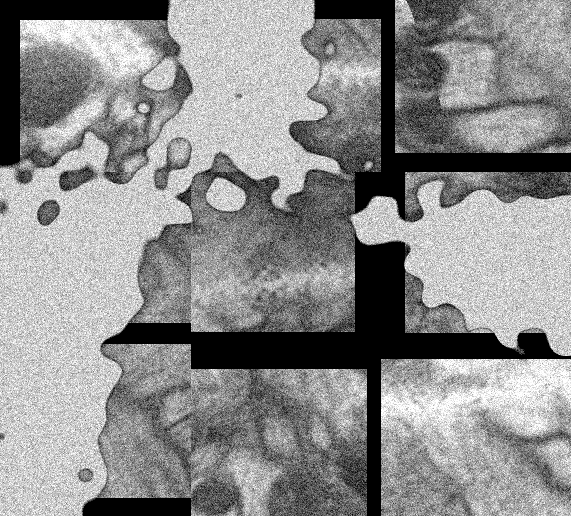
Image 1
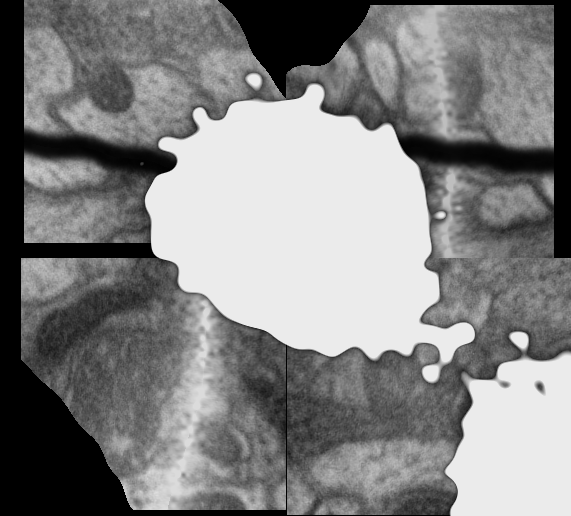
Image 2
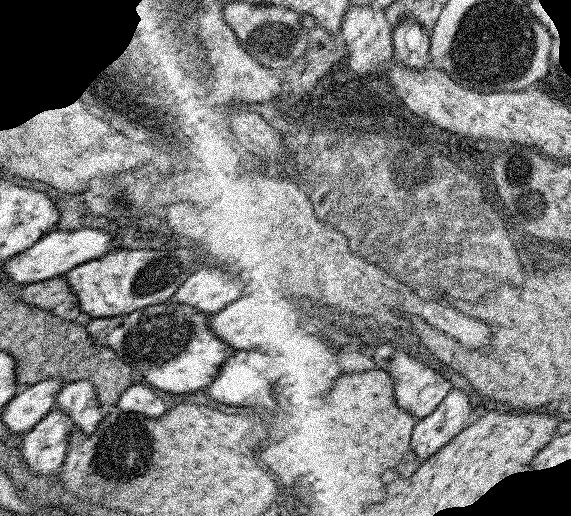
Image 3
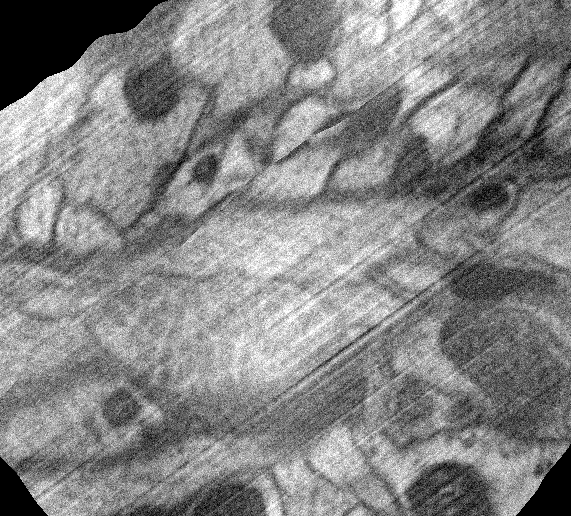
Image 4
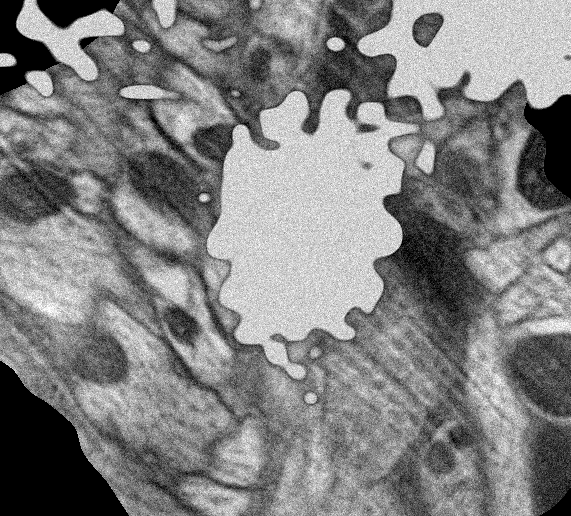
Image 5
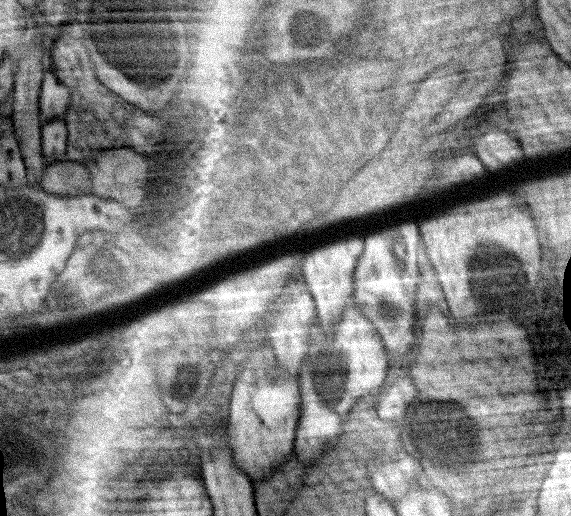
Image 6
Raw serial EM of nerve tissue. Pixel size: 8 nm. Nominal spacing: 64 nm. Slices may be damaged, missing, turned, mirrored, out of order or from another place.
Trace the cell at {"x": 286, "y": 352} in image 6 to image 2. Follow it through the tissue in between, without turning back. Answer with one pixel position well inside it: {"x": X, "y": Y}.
{"x": 502, "y": 207}

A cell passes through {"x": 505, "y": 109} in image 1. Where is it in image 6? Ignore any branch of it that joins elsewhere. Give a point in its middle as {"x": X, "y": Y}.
{"x": 231, "y": 494}

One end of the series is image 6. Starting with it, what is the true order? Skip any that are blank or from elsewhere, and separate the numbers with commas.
6, 4, 5, 3, 1, 2

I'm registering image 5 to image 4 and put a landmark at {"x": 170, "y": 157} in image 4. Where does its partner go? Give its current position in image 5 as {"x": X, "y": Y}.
{"x": 163, "y": 354}

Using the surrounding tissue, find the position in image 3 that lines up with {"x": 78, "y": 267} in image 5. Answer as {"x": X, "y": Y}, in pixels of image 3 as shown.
{"x": 219, "y": 458}

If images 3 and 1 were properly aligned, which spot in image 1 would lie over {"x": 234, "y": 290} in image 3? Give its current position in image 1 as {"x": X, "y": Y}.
{"x": 552, "y": 453}

